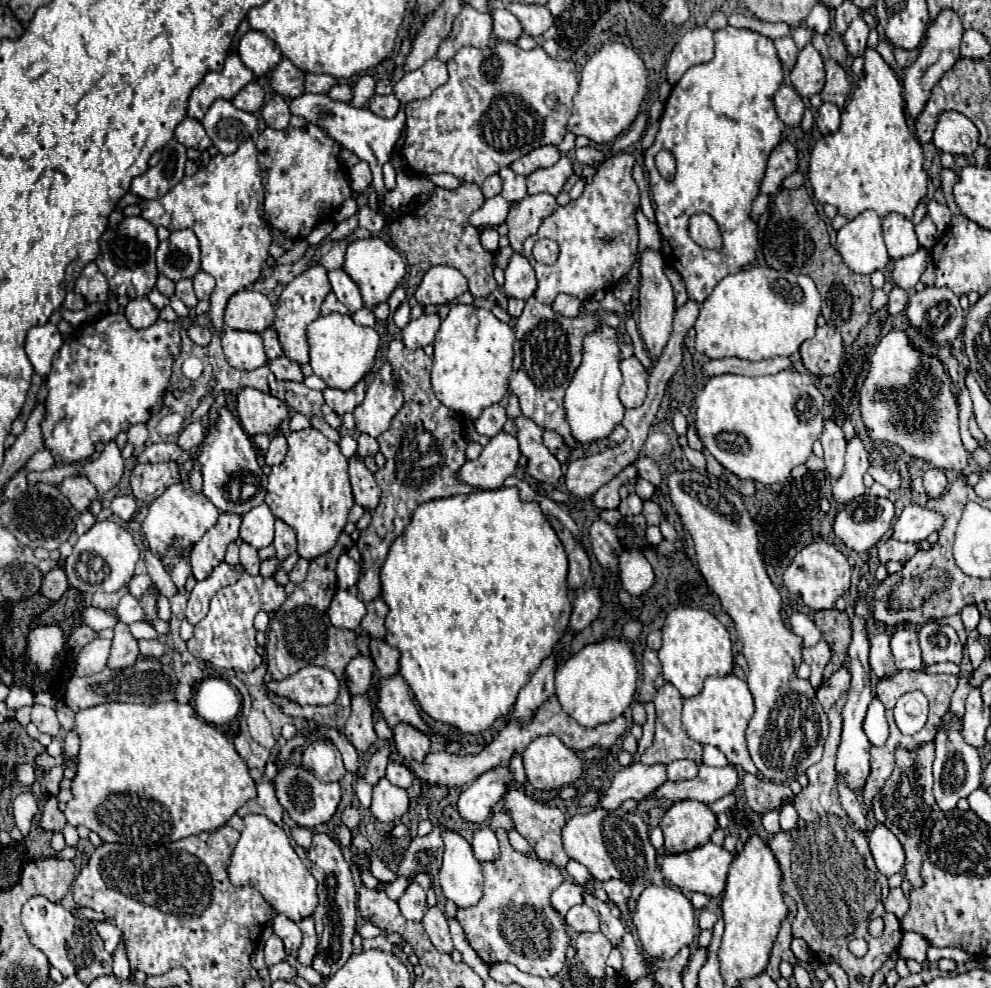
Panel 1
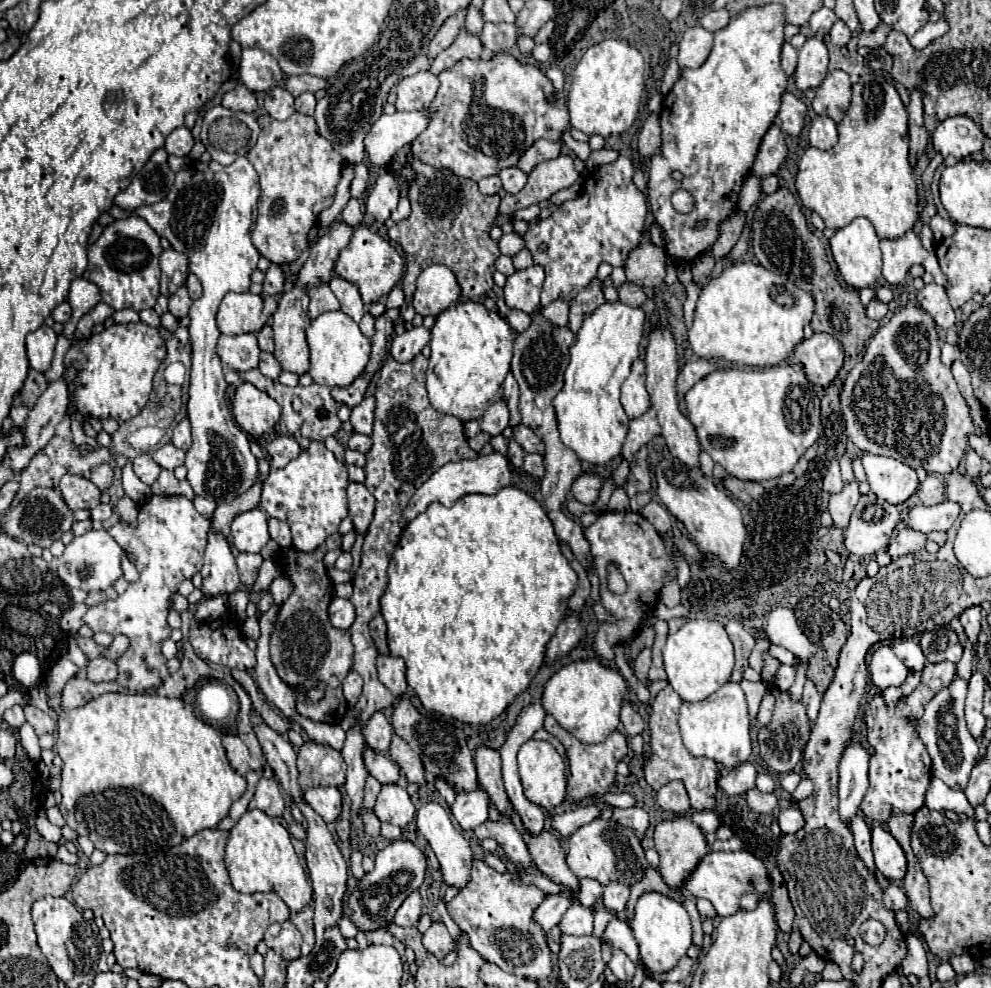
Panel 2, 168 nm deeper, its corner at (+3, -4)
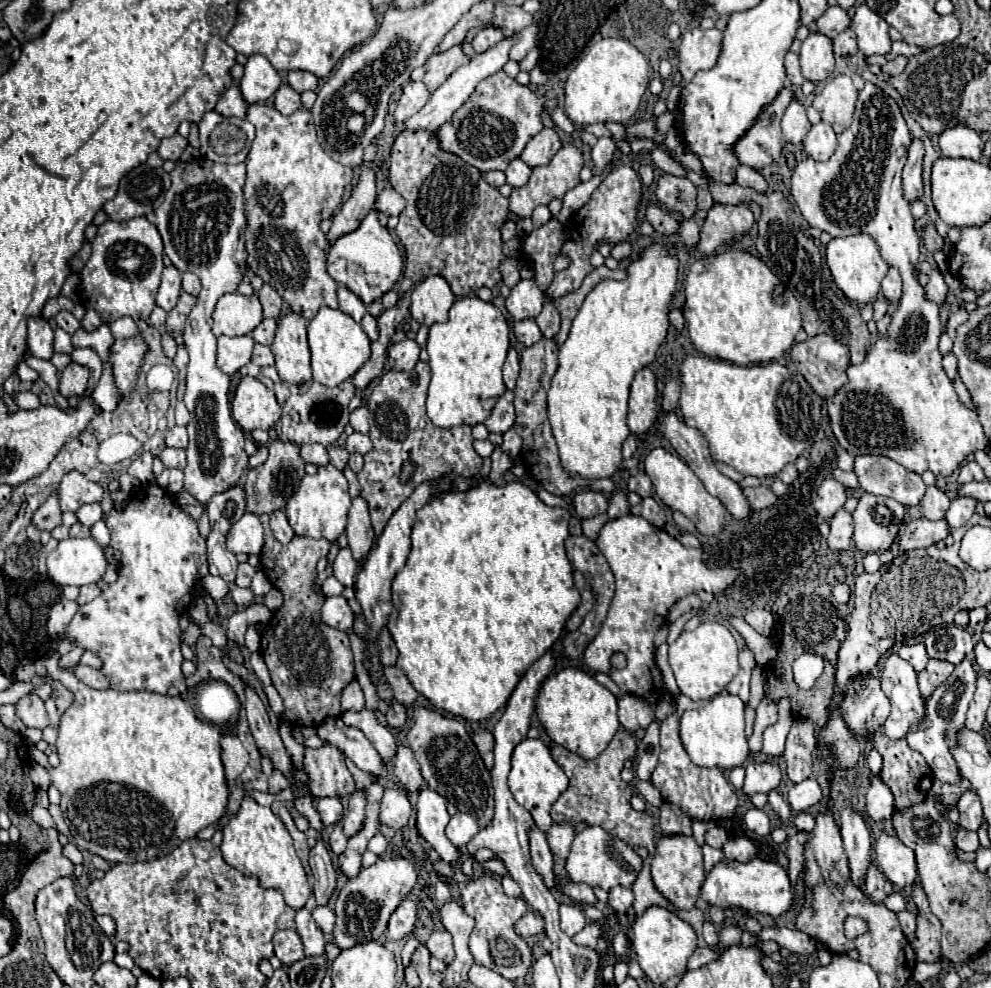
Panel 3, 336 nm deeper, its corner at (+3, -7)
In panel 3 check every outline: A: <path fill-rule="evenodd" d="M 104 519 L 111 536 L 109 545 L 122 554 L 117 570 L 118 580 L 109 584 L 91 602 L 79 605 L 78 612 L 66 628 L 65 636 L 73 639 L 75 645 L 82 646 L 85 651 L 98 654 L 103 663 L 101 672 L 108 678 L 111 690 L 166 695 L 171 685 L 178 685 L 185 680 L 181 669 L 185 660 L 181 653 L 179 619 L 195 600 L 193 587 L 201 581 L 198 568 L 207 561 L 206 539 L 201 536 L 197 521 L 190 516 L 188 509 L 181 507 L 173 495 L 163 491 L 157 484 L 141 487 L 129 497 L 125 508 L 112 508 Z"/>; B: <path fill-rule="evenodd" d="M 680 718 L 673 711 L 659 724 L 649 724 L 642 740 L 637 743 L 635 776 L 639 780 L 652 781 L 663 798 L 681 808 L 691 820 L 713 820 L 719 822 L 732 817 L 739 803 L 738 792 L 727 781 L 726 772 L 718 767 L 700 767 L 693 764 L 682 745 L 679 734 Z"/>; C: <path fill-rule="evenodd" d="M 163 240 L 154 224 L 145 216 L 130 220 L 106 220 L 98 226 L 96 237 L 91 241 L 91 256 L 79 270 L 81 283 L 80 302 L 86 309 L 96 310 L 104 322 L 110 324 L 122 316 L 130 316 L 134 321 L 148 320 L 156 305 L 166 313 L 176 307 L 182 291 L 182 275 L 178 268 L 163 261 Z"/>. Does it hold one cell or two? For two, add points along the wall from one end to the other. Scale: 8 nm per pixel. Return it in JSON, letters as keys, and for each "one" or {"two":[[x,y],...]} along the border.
{"A":"one","B":{"two":[[659,724],[658,742],[660,750],[657,764],[650,774],[651,780]]},"C":{"two":[[166,263],[162,268],[159,285],[156,290],[156,304]]}}

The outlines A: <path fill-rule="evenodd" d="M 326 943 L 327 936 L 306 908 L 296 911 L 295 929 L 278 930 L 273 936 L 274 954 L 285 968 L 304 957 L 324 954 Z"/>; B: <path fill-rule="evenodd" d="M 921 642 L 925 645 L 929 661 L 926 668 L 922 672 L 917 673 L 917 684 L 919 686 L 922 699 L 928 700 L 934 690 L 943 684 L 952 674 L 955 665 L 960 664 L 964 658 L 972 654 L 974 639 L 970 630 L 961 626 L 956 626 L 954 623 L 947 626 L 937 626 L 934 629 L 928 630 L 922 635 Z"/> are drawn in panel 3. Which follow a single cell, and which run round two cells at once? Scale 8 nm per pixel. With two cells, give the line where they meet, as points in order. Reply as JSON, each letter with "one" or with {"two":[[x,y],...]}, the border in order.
{"A":{"two":[[295,929],[301,940],[305,956]]},"B":{"two":[[929,659],[944,659],[954,665]]}}

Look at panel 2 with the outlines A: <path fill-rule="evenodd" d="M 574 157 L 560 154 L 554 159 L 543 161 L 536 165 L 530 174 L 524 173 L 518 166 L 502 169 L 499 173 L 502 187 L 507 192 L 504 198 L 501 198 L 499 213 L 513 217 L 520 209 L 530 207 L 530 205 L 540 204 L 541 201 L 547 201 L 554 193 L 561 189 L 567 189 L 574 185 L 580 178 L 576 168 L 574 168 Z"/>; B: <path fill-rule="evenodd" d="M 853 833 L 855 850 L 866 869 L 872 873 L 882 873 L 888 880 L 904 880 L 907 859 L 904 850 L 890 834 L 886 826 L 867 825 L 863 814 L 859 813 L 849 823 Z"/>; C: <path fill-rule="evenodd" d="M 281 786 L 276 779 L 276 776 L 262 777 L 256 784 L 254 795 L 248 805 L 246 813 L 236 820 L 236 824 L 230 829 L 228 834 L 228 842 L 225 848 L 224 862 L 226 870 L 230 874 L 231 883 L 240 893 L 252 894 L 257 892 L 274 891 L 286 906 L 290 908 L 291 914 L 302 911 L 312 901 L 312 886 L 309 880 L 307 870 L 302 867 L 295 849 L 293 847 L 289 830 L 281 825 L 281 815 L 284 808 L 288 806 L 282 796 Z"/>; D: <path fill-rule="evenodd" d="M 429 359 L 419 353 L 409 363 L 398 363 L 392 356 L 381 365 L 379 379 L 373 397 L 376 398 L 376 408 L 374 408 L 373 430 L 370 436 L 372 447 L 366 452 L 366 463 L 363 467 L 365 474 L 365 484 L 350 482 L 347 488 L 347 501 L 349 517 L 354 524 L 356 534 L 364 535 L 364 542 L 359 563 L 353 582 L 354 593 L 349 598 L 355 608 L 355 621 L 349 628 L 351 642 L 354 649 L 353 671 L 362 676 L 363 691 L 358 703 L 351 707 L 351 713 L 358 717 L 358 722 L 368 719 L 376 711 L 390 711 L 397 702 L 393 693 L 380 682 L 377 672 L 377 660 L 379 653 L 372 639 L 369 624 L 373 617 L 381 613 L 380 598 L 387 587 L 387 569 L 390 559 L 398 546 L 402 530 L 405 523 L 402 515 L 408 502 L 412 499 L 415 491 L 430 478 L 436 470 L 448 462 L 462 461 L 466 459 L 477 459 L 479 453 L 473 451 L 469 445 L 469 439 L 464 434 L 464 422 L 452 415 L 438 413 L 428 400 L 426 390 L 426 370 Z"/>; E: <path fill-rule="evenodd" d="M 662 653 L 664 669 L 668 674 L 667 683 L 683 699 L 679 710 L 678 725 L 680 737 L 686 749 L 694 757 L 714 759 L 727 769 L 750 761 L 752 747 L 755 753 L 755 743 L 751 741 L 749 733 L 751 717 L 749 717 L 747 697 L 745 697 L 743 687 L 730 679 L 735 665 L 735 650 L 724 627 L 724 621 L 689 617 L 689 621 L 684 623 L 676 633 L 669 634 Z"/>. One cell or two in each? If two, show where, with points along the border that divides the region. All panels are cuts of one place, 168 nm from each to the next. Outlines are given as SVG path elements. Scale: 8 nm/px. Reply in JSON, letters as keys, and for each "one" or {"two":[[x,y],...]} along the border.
{"A":{"two":[[528,174],[522,188],[515,193],[507,193]]},"B":{"two":[[871,827],[870,845],[877,871]]},"C":{"two":[[248,808],[261,809],[270,816],[279,819]]},"D":{"two":[[365,483],[365,488],[373,496],[374,510],[369,527],[364,535]]},"E":{"two":[[730,680],[724,682],[702,700],[683,702]]}}

